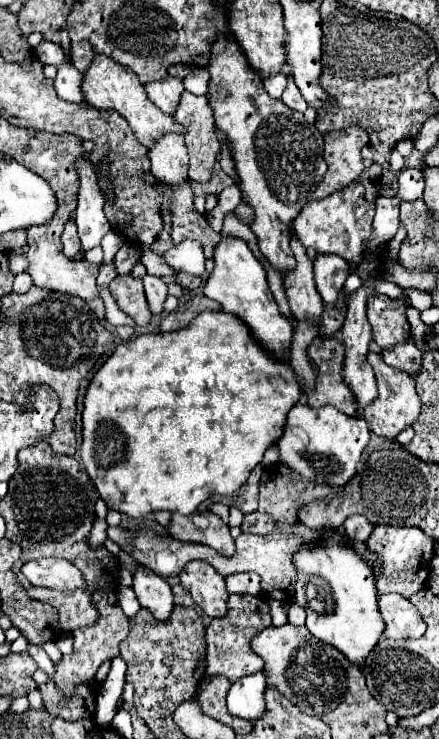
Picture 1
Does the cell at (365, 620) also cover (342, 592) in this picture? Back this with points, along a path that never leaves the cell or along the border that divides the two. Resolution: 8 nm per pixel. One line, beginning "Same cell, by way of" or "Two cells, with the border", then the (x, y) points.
Same cell, by way of (362, 619)

